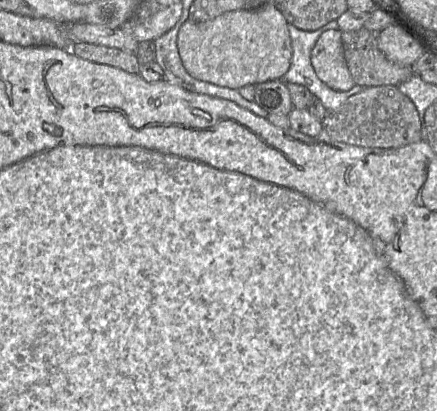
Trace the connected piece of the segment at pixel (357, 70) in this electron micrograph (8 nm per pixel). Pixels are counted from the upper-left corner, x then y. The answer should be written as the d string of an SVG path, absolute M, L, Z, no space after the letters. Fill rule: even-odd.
M362 28L341 34L344 57L356 85L398 86L416 75L412 65L390 61L378 48L377 34Z

